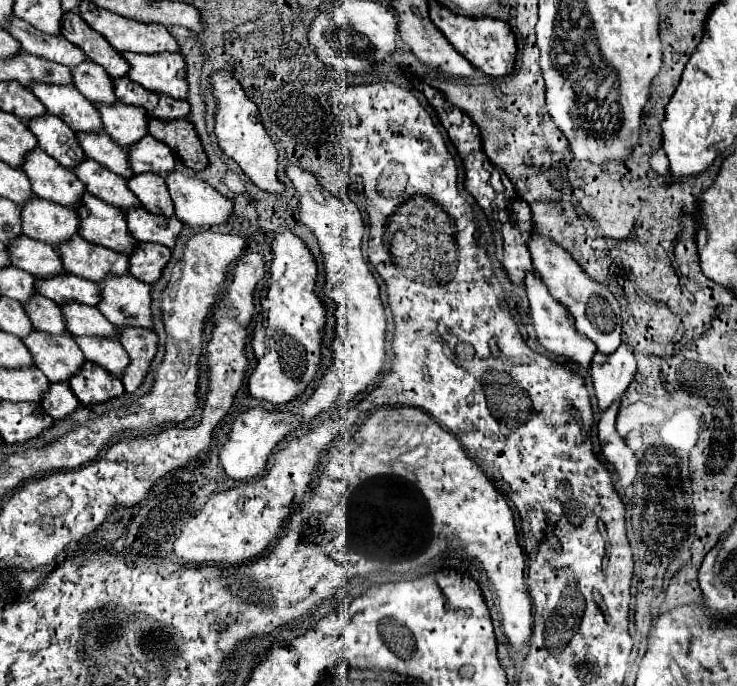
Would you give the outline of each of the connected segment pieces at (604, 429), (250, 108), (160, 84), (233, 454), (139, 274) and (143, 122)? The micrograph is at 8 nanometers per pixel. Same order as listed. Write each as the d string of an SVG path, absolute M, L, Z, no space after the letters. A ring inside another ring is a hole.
M619 401L611 405L611 409L605 409L599 425L597 425L597 437L601 443L601 451L605 459L615 467L619 483L623 487L629 487L637 475L637 457L635 453L627 447L625 439L617 433L615 429L615 419L619 411Z
M219 69L211 73L211 91L217 101L217 111L215 111L215 135L219 141L221 151L231 157L243 173L263 191L269 193L281 193L283 183L277 179L277 149L267 131L263 129L259 121L259 111L257 105L245 95L241 89L239 81L231 75L231 71Z
M121 53L129 61L127 77L141 87L157 93L171 95L175 99L187 99L185 61L179 53Z
M261 407L243 409L243 413L233 421L233 427L231 427L231 431L227 435L227 443L219 451L219 461L221 461L221 465L225 469L225 473L235 481L247 481L247 479L257 477L265 469L267 457L273 451L273 447L287 433L290 433L290 430L299 425L296 415L289 411L266 411Z
M139 243L139 249L129 257L129 273L145 283L155 283L161 277L165 263L169 261L171 251L155 243Z
M121 101L111 105L95 103L95 107L101 113L105 133L109 133L117 145L129 147L147 135L147 113L143 109Z

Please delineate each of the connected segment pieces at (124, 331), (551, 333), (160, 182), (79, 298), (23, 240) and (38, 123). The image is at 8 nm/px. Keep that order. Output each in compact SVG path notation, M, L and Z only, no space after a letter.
M131 325L117 329L119 329L119 341L131 357L131 365L127 365L127 373L123 373L121 381L125 385L125 391L133 393L143 383L149 363L155 357L157 335L151 329L131 327Z
M531 269L531 273L527 273L525 277L525 287L527 287L527 295L529 295L529 303L531 303L531 317L533 317L533 325L537 331L537 337L541 341L541 345L555 357L565 357L569 363L573 363L577 369L585 371L591 365L591 357L597 351L595 343L589 337L583 337L581 333L575 333L575 325L571 325L571 317L567 317L567 309L563 309L563 305L559 305L559 301L555 301L551 297L551 293L547 293L547 285L543 285L543 279L539 277L537 269Z
M143 173L143 175L133 175L131 181L127 181L127 187L139 197L141 205L155 213L155 215L173 215L173 201L167 193L165 179L155 173Z
M67 273L67 277L55 277L55 281L35 279L35 289L39 295L49 297L57 305L67 303L67 299L91 307L99 303L99 285L83 277L75 277L73 273Z
M19 235L15 241L9 241L7 255L11 257L11 265L31 273L33 277L53 277L65 273L55 247L31 237Z
M43 113L43 117L29 121L27 127L37 137L39 147L47 155L51 155L59 165L71 169L85 159L85 153L81 151L75 133L69 129L69 125L63 125L59 117L51 113Z

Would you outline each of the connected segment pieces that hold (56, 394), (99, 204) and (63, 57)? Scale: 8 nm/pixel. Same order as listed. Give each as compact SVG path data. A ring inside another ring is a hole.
M65 381L65 383L49 383L47 393L43 393L41 405L53 419L63 419L75 411L79 401L71 393L69 383Z
M83 193L77 215L79 235L91 243L103 245L125 255L129 255L137 245L137 241L127 231L123 209L107 205L105 201L91 197L91 193Z
M11 17L11 21L7 21L5 29L19 41L19 45L23 45L25 53L39 55L39 57L57 61L67 67L75 67L81 61L87 61L87 55L79 47L67 43L61 35L39 33L33 25L27 25L27 23L19 21L17 17Z

